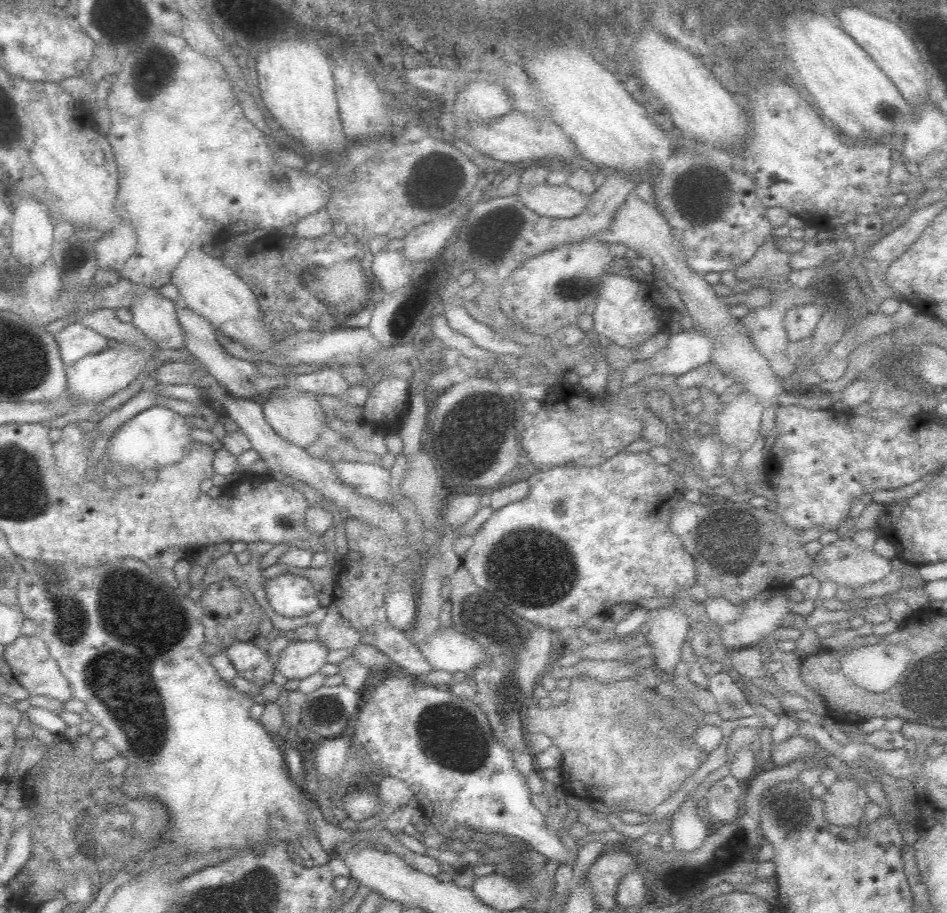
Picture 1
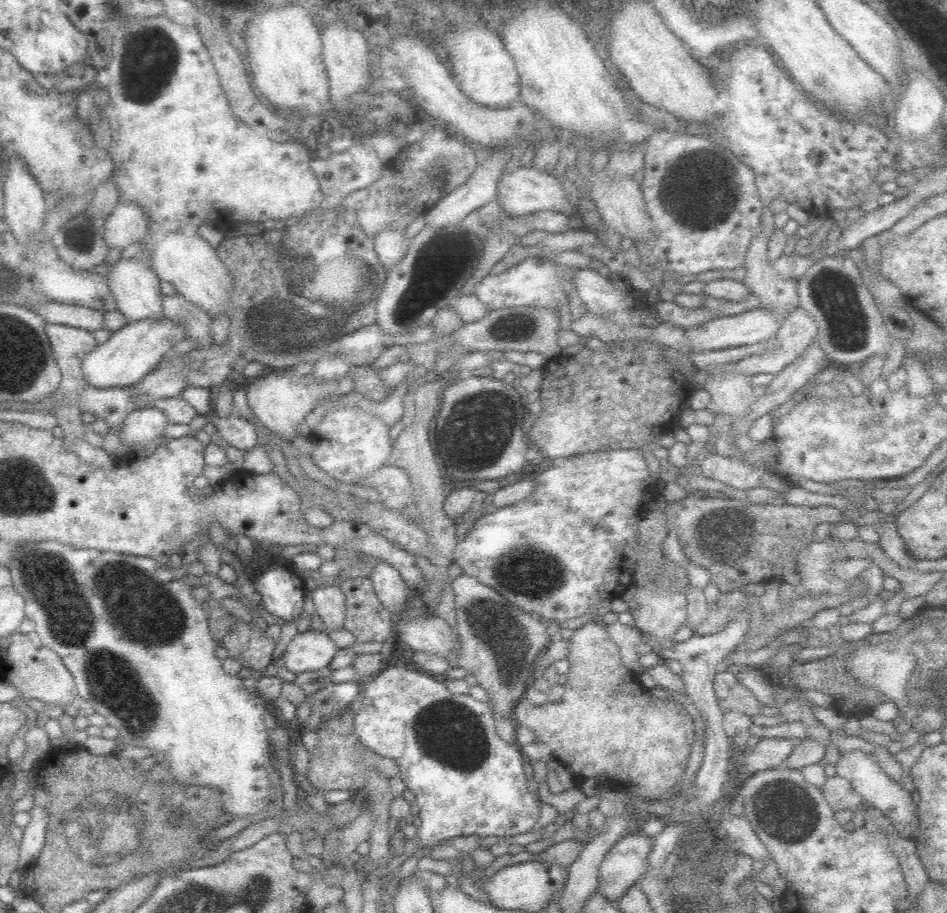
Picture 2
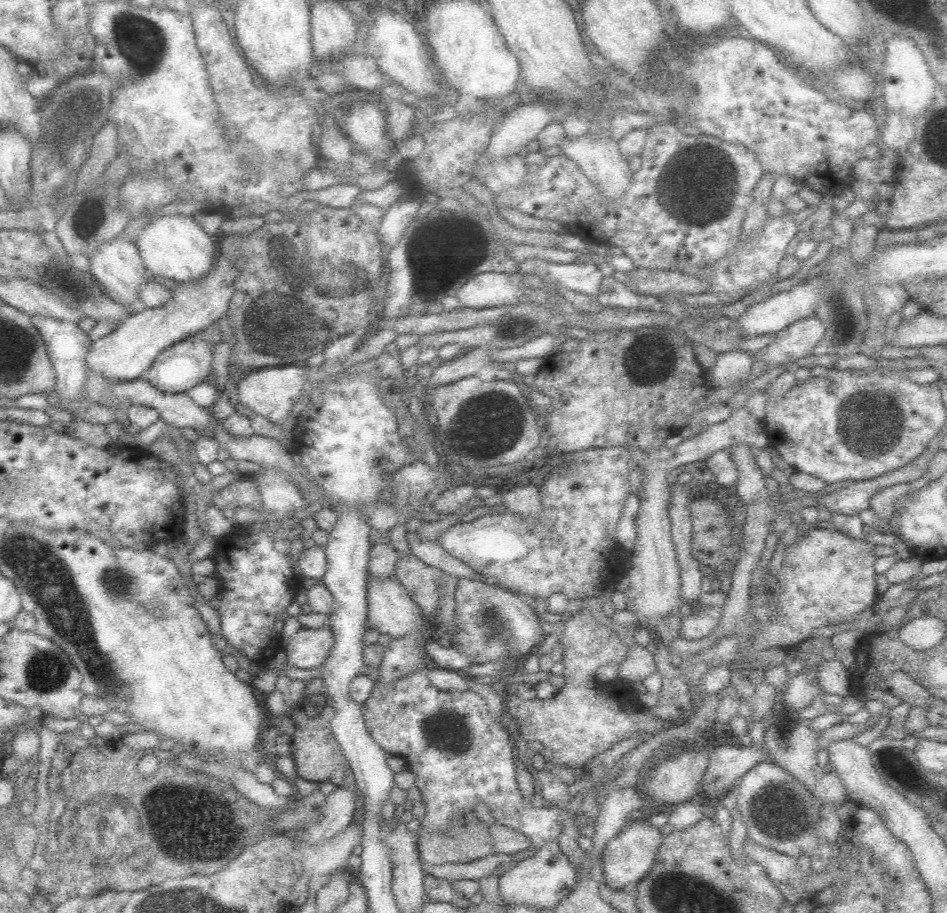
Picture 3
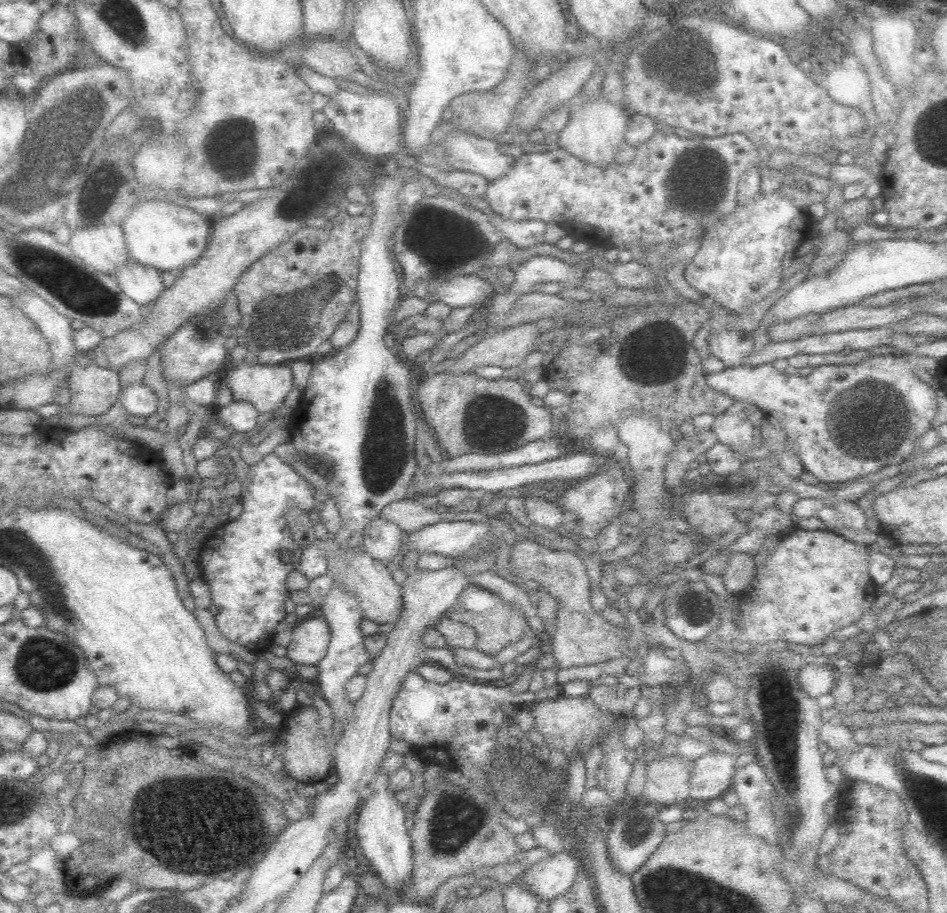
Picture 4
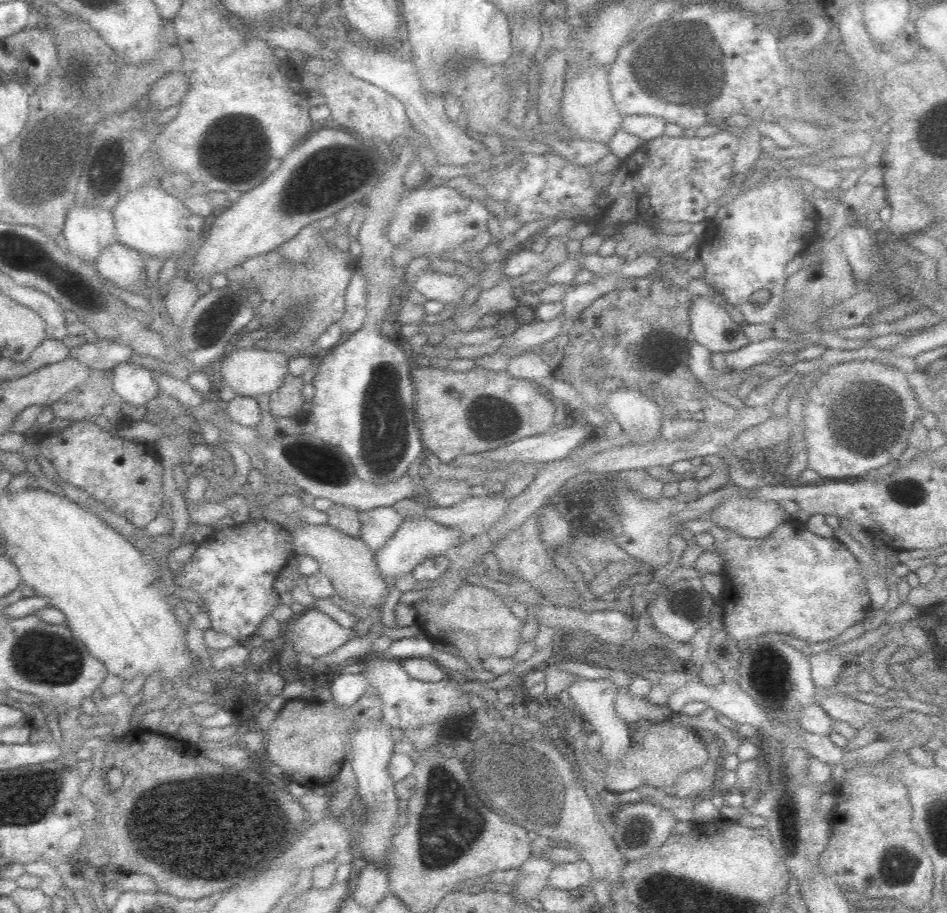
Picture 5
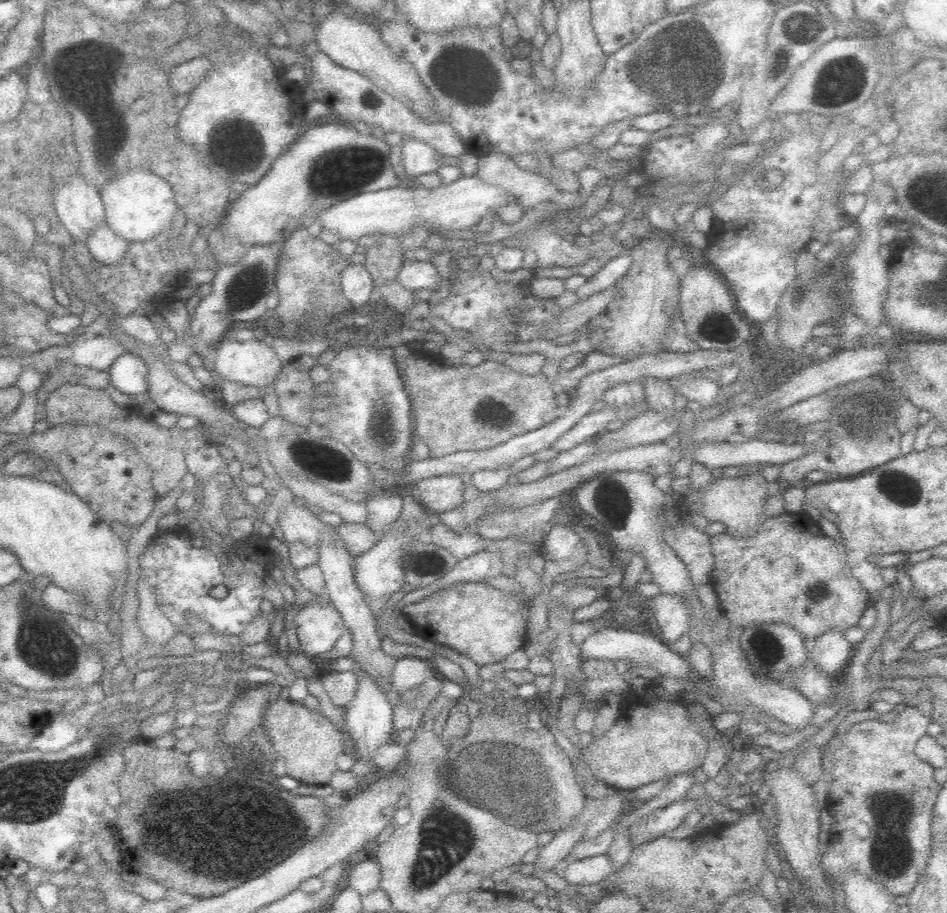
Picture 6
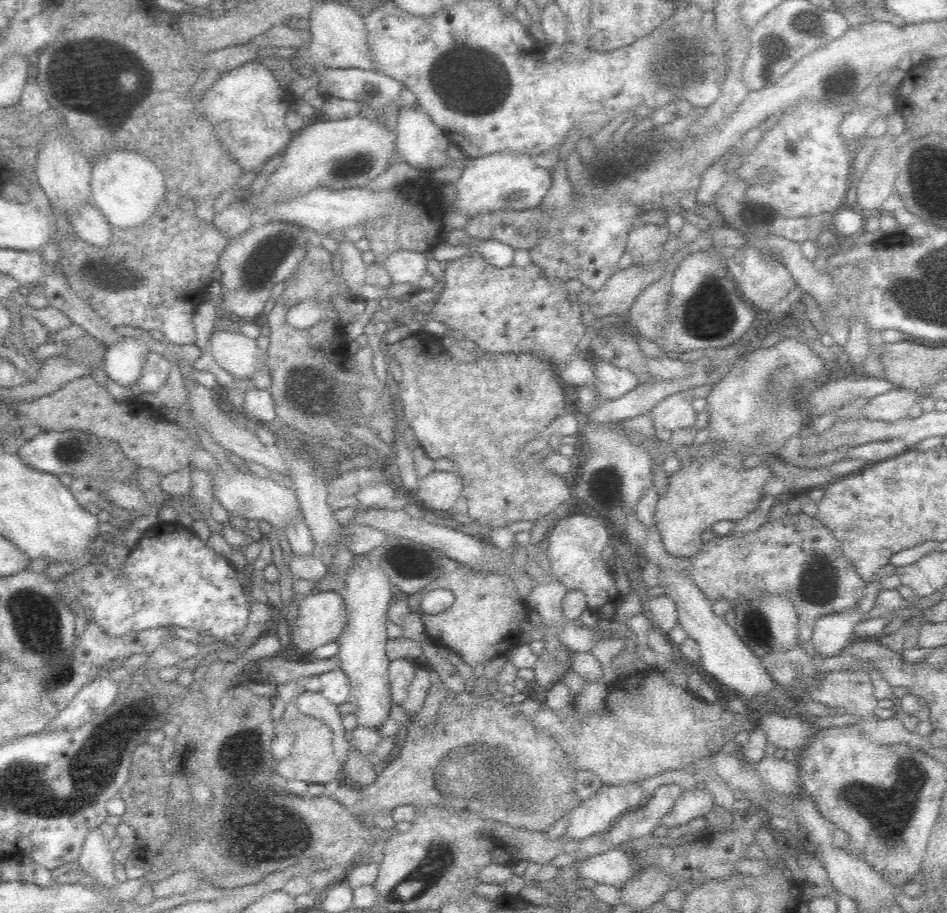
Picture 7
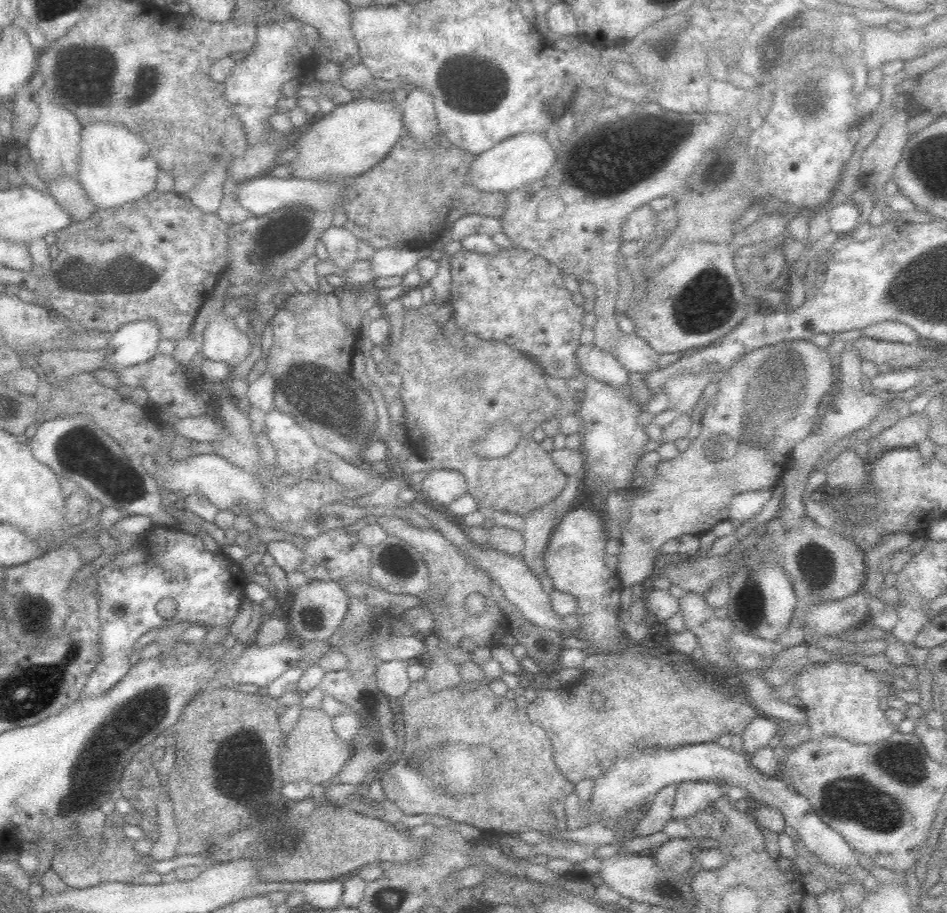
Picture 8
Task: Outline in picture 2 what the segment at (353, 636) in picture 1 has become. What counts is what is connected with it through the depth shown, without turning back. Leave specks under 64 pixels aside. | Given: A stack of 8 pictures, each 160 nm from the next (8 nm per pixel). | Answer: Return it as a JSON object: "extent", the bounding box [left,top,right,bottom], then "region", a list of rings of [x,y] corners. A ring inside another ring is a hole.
{"extent":[311,584,345,632],"region":[[[324,584],[311,592],[316,614],[322,617],[326,632],[343,628],[345,622],[345,594],[339,585]]]}

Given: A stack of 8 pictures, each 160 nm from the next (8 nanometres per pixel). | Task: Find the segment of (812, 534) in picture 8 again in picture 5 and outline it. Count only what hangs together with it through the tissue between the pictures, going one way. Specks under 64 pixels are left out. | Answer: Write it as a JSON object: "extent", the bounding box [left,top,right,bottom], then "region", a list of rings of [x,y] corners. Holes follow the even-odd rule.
{"extent":[710,518,871,645],"region":[[[790,518],[766,538],[742,537],[732,530],[714,524],[710,533],[714,546],[725,563],[724,590],[717,601],[723,612],[723,628],[730,638],[748,642],[750,639],[772,633],[784,637],[796,637],[809,643],[829,645],[844,630],[858,624],[871,613],[871,598],[858,573],[858,561],[836,537],[824,538],[808,531],[806,522]]]}

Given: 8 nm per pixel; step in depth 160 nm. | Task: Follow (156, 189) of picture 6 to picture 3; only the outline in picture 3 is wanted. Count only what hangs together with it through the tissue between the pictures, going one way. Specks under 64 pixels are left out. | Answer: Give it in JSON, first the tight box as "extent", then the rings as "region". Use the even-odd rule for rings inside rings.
{"extent":[136,214,220,285],"region":[[[182,214],[160,216],[148,222],[148,226],[140,232],[136,244],[140,248],[144,266],[148,268],[152,278],[162,276],[178,282],[179,285],[205,278],[217,264],[217,258],[220,256],[212,236],[208,236],[204,228],[196,224],[190,216],[182,216]]]}

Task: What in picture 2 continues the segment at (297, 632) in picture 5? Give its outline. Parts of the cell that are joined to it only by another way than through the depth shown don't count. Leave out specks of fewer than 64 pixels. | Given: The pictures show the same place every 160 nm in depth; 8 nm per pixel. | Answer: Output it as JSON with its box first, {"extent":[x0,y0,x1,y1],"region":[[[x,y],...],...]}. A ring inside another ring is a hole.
{"extent":[282,627,339,674],"region":[[[301,627],[282,654],[286,668],[302,674],[329,666],[339,648],[325,629],[309,630]]]}

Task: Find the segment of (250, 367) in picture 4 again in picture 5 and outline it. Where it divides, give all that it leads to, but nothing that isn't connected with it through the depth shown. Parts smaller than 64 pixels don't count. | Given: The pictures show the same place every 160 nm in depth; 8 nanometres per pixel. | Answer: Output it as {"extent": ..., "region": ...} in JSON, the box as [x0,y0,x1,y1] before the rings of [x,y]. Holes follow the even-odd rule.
{"extent":[217,348,291,397],"region":[[[235,348],[230,350],[219,361],[217,373],[222,376],[221,384],[228,386],[236,395],[246,397],[259,397],[270,395],[278,390],[288,375],[288,361],[291,356],[278,350],[251,348]]]}

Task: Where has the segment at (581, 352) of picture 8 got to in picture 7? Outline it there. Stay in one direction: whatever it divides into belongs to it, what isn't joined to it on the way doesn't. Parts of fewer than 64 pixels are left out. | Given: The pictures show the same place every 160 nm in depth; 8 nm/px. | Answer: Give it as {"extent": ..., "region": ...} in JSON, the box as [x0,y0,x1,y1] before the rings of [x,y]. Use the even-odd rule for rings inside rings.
{"extent":[592,353,640,399],"region":[[[592,353],[592,362],[594,362],[594,380],[593,386],[595,386],[598,395],[602,399],[618,399],[624,396],[624,394],[630,393],[634,386],[638,386],[640,381],[635,374],[632,374],[630,370],[625,368],[618,368],[611,362],[605,360],[598,360],[596,362],[596,355]]]}

